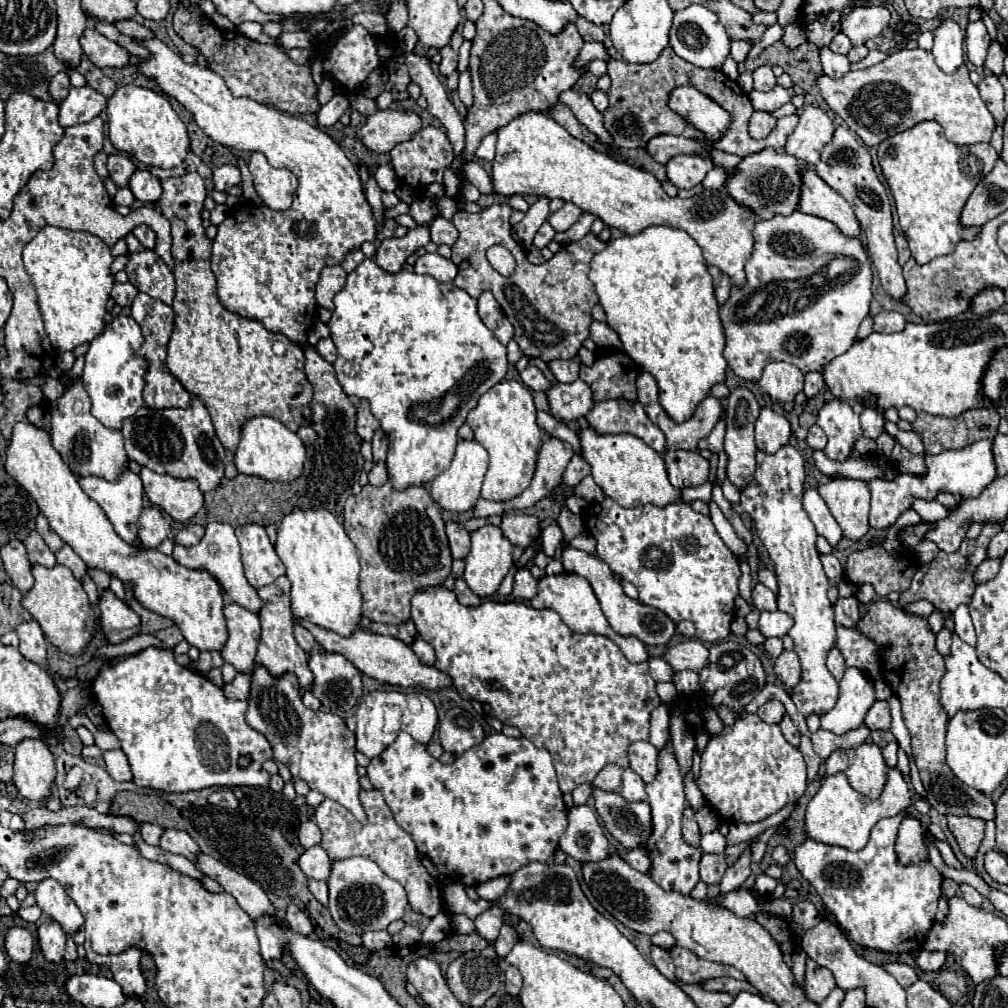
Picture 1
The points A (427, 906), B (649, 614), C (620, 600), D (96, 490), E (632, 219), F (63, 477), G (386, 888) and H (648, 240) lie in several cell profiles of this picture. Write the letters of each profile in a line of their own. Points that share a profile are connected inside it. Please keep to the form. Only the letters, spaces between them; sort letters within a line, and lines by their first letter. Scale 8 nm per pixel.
A
B C
D
E
F
G
H

